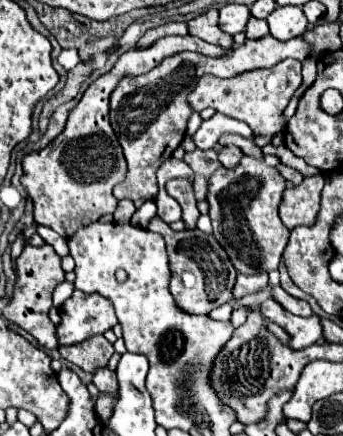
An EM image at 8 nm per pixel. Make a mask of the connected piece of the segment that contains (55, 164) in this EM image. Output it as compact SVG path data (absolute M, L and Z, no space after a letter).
M185 35L163 37L147 49L131 49L123 53L115 67L95 79L83 93L81 101L71 109L63 133L45 149L35 151L37 155L27 155L23 159L21 185L33 199L35 221L39 225L47 225L67 239L73 237L73 233L77 233L81 225L89 225L99 217L111 215L115 211L117 199L113 197L113 187L125 179L127 161L117 141L117 135L109 123L109 95L121 77L147 73L165 57L181 51L197 51L209 57L223 57L231 49L221 49L221 45L205 43L199 37Z

